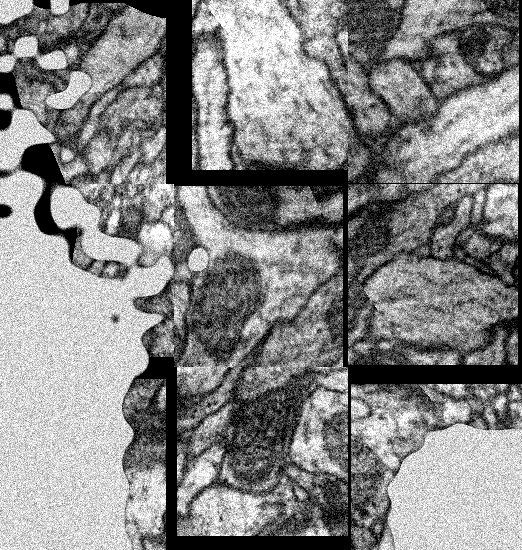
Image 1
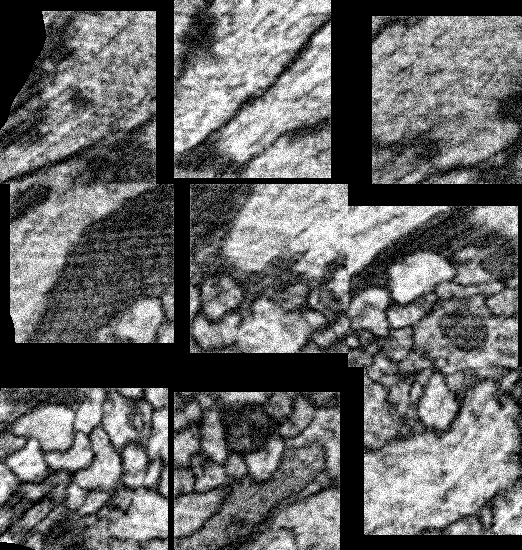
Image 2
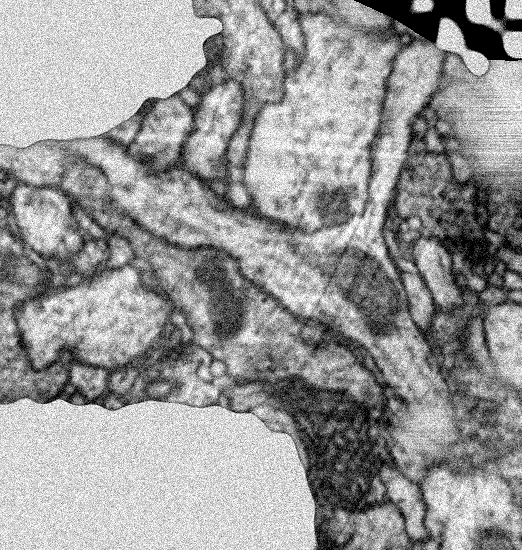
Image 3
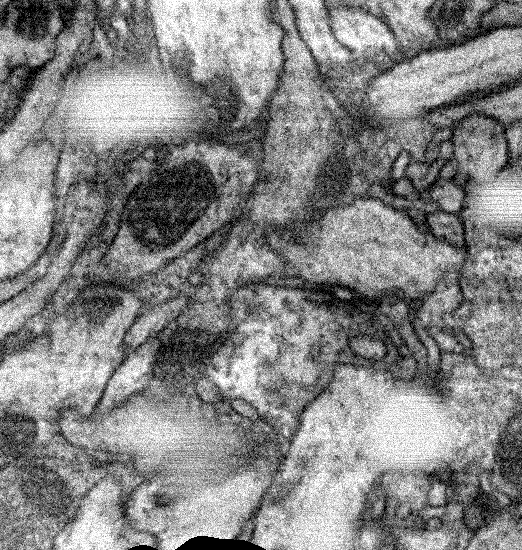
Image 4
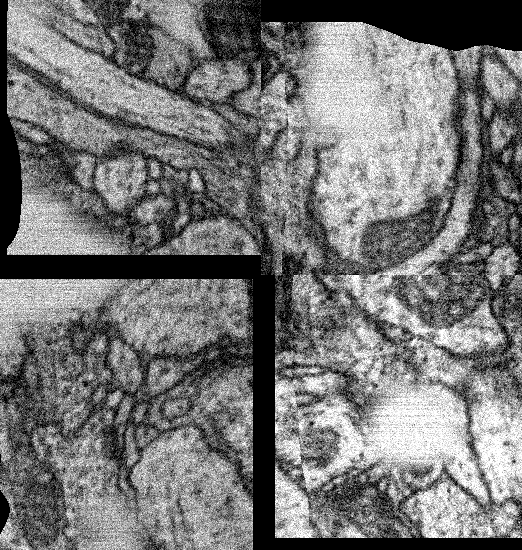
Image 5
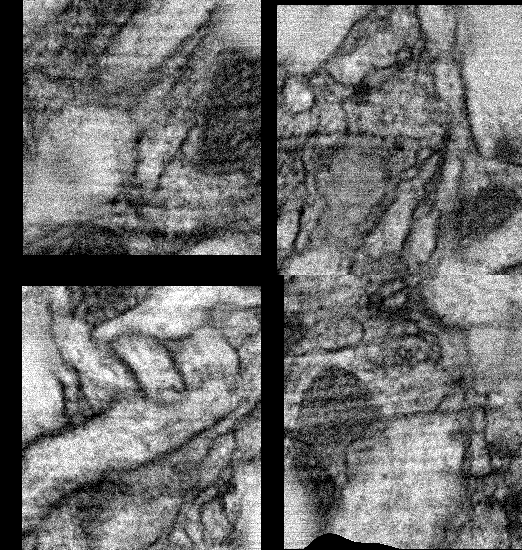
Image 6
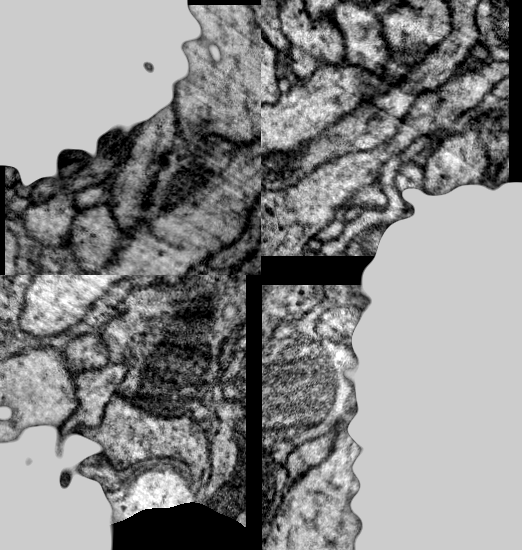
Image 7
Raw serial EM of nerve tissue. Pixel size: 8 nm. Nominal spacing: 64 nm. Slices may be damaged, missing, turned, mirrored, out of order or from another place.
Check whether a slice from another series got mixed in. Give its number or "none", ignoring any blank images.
2

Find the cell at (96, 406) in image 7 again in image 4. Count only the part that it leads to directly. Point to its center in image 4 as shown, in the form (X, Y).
(135, 374)

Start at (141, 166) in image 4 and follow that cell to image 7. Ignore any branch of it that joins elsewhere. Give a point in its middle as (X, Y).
(91, 244)

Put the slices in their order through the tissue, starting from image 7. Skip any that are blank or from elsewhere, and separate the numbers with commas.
7, 6, 3, 1, 5, 4

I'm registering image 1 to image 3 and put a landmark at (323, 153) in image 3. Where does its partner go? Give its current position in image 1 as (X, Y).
(284, 136)

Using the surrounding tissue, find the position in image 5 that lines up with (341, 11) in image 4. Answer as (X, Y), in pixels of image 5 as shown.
(240, 60)

